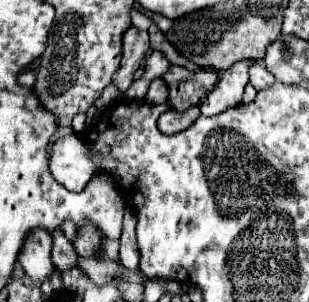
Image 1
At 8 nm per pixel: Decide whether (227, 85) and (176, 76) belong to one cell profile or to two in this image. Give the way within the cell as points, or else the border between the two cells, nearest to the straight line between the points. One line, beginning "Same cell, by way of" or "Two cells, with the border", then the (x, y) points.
Two cells, with the border (200, 106), (207, 93), (212, 91), (213, 87), (217, 85), (219, 73)

